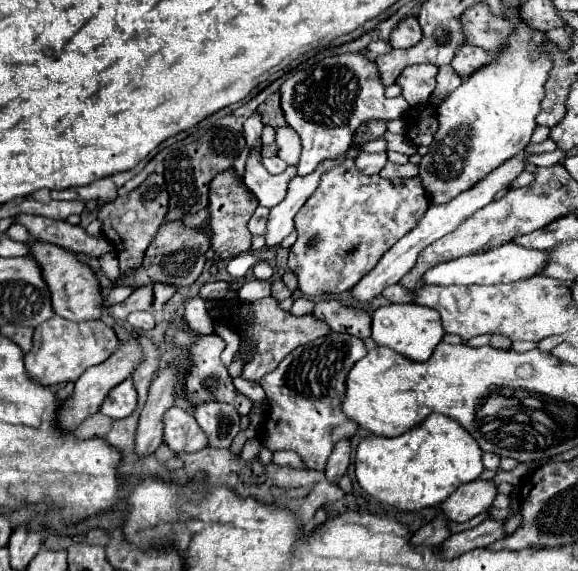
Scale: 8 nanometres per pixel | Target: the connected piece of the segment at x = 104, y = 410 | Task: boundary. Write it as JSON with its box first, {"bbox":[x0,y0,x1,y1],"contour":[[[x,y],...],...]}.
{"bbox":[101,378,137,418],"contour":[[[127,378],[123,384],[115,386],[109,396],[105,398],[101,406],[101,414],[109,418],[127,418],[137,406],[137,390],[131,378]]]}

